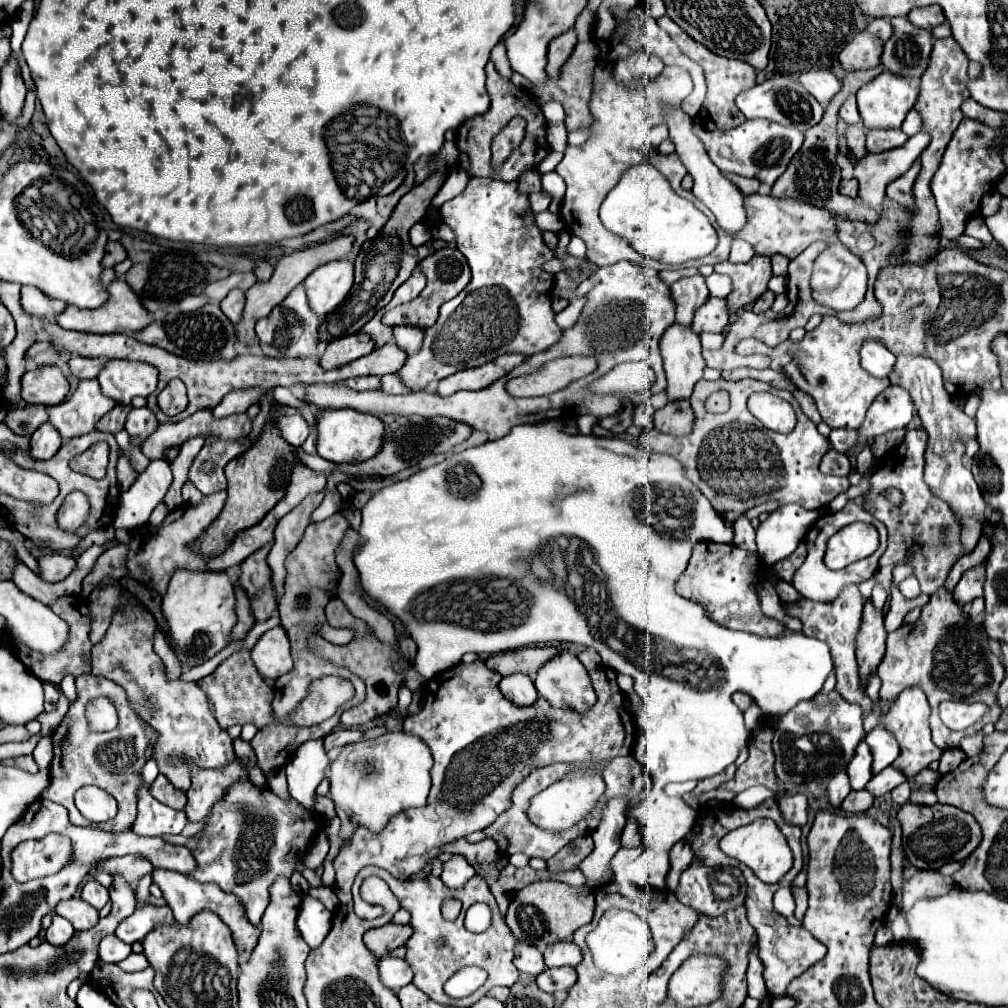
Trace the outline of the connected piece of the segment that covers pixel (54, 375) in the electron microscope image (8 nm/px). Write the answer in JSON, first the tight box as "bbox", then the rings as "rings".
{"bbox":[22,366,70,406],"rings":[[[40,366],[22,376],[22,398],[28,404],[54,406],[64,402],[70,384],[58,366]]]}

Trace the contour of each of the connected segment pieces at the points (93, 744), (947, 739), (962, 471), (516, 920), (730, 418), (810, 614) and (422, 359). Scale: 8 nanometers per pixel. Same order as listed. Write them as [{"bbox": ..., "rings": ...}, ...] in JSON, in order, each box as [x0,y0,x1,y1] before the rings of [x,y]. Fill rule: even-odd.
[{"bbox":[42,674,156,832],"rings":[[[82,674],[76,678],[76,690],[78,690],[76,702],[70,704],[66,718],[54,730],[54,736],[52,736],[54,760],[50,764],[50,786],[42,792],[42,798],[62,804],[68,810],[70,822],[74,826],[94,826],[106,832],[126,832],[130,830],[130,824],[134,822],[134,816],[136,816],[136,790],[140,786],[140,768],[144,766],[146,760],[150,760],[150,752],[156,742],[154,728],[146,726],[146,722],[134,714],[134,710],[128,706],[124,688],[108,678]],[[98,696],[106,696],[112,702],[118,702],[120,724],[112,732],[90,732],[86,724],[84,704],[88,704],[90,700]],[[86,784],[94,784],[118,800],[116,818],[112,818],[110,822],[92,824],[78,812],[74,804],[74,794]]]},{"bbox":[878,586,1004,750],"rings":[[[944,586],[934,592],[930,596],[930,602],[922,608],[920,618],[914,624],[904,624],[902,628],[898,628],[896,632],[888,634],[888,648],[886,654],[878,666],[878,674],[882,678],[882,688],[880,688],[880,700],[882,702],[892,702],[904,688],[908,686],[920,686],[930,702],[932,714],[930,714],[930,728],[932,728],[932,740],[938,748],[946,750],[946,748],[958,748],[960,740],[966,736],[972,736],[974,732],[978,732],[984,724],[996,724],[1000,714],[1002,714],[1002,706],[996,702],[996,692],[1000,682],[1004,680],[1004,664],[1002,658],[990,650],[990,638],[986,636],[982,624],[974,626],[974,620],[964,614],[964,608],[954,600],[952,592],[948,592]],[[942,700],[964,700],[964,702],[984,702],[990,706],[990,712],[976,722],[972,728],[962,730],[962,732],[952,732],[950,728],[946,728],[942,724],[942,720],[938,718],[938,704]]]},{"bbox":[890,356,986,556],"rings":[[[898,356],[894,370],[890,372],[892,384],[902,384],[910,390],[918,416],[922,420],[924,430],[930,436],[928,448],[926,448],[926,468],[924,468],[924,482],[930,486],[934,496],[942,498],[962,524],[962,536],[960,542],[964,546],[962,556],[970,554],[976,548],[976,542],[984,528],[986,518],[986,502],[978,490],[978,484],[972,476],[972,472],[962,464],[964,446],[960,438],[964,434],[976,434],[976,422],[974,418],[968,418],[958,406],[950,402],[950,394],[944,390],[942,384],[942,370],[938,368],[936,360],[930,360],[928,356]]]},{"bbox":[506,880,594,950],"rings":[[[542,880],[516,892],[506,912],[506,924],[510,926],[512,934],[520,942],[526,942],[526,944],[536,946],[538,950],[544,950],[548,944],[572,938],[572,934],[580,926],[588,924],[592,916],[594,916],[594,890],[592,888]]]},{"bbox":[640,378,850,522],"rings":[[[720,378],[714,382],[700,380],[694,386],[690,402],[696,416],[690,434],[670,436],[658,430],[650,430],[642,432],[640,444],[648,452],[666,452],[680,460],[686,470],[686,476],[700,488],[700,492],[712,502],[714,510],[726,520],[734,522],[748,508],[754,508],[770,500],[776,500],[780,506],[798,504],[806,510],[822,508],[828,506],[832,498],[836,498],[840,492],[846,492],[850,488],[848,478],[826,476],[818,470],[822,456],[830,450],[830,442],[816,430],[816,424],[802,412],[792,392],[774,388],[758,380],[726,382]],[[720,390],[730,394],[730,410],[724,414],[712,414],[706,410],[704,402],[710,394]],[[752,392],[770,392],[790,402],[798,416],[796,428],[790,434],[776,434],[764,428],[746,408],[746,400]]]},{"bbox":[784,586,874,714],"rings":[[[848,586],[842,590],[842,594],[832,600],[832,602],[812,602],[808,598],[800,598],[796,604],[786,606],[784,610],[790,616],[796,616],[804,624],[804,634],[812,638],[820,638],[830,644],[830,652],[836,664],[836,692],[848,700],[850,704],[858,704],[866,714],[874,708],[874,702],[866,696],[862,682],[860,682],[860,672],[858,672],[858,660],[856,660],[856,636],[862,624],[862,608],[864,608],[864,598],[858,592],[858,586]]]},{"bbox":[398,178,562,392],"rings":[[[470,178],[466,190],[440,208],[442,222],[454,230],[458,250],[462,250],[462,254],[468,260],[468,266],[472,270],[472,280],[462,290],[462,294],[442,304],[440,318],[436,320],[434,326],[426,330],[420,352],[408,356],[406,364],[398,370],[398,376],[406,384],[408,392],[414,390],[434,392],[436,384],[444,376],[452,376],[460,370],[482,366],[508,352],[532,356],[556,344],[562,338],[562,330],[556,326],[554,310],[550,306],[552,304],[550,290],[554,286],[554,276],[542,268],[544,262],[554,258],[554,252],[542,240],[542,230],[536,226],[534,212],[528,204],[528,196],[520,194],[516,186],[518,186],[516,182]]]}]

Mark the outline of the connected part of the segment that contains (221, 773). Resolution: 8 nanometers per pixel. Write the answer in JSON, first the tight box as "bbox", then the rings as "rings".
{"bbox":[184,758,248,822],"rings":[[[236,758],[226,768],[192,766],[190,778],[192,778],[192,786],[186,792],[188,802],[184,806],[184,812],[190,822],[202,822],[210,814],[212,806],[218,800],[222,800],[222,794],[226,794],[226,790],[234,782],[248,778],[248,768],[240,758]]]}

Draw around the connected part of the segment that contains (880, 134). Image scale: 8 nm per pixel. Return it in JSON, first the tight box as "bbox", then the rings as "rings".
{"bbox":[866,128,908,152],"rings":[[[898,128],[898,130],[868,130],[866,138],[866,148],[868,152],[886,152],[892,148],[902,146],[908,140],[908,136]]]}

